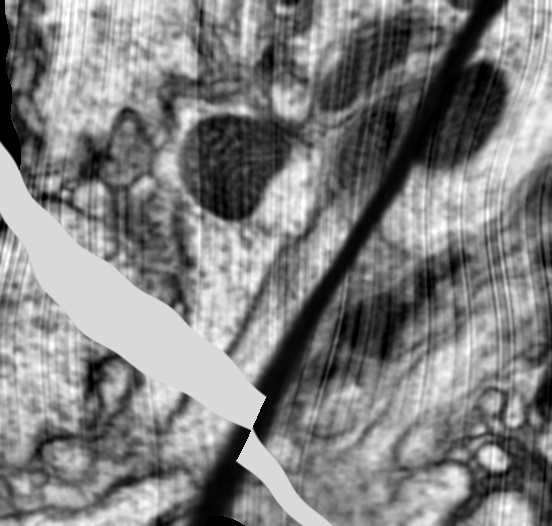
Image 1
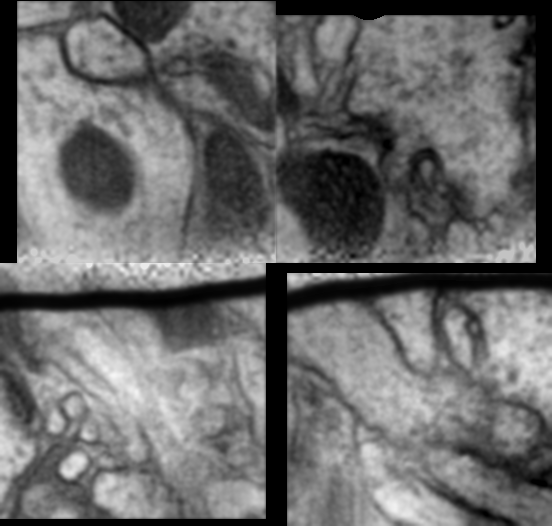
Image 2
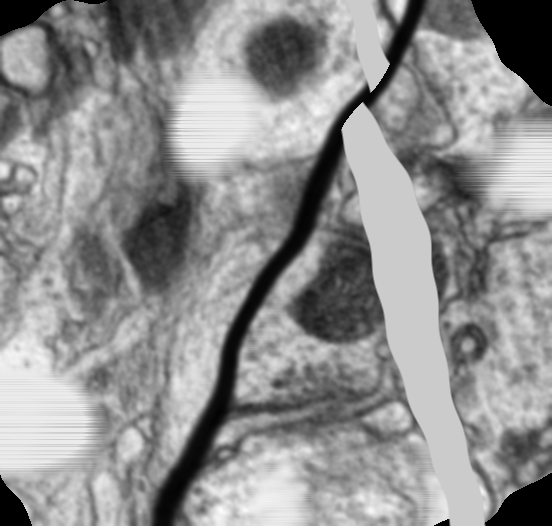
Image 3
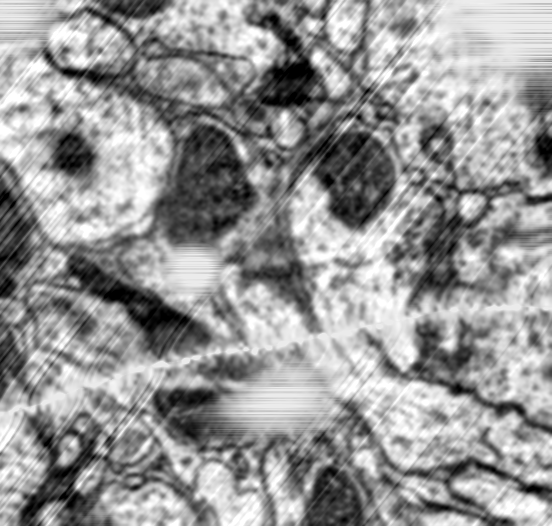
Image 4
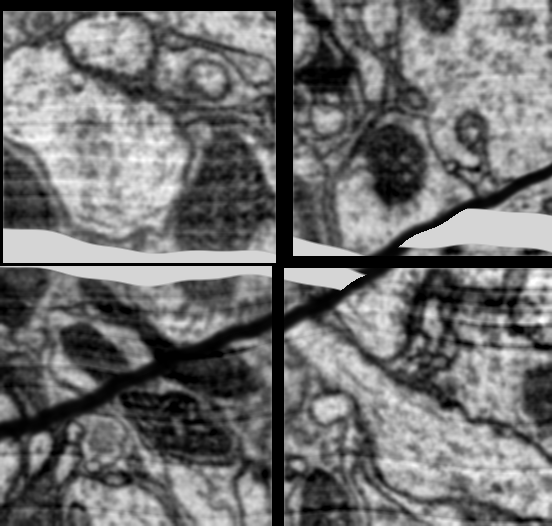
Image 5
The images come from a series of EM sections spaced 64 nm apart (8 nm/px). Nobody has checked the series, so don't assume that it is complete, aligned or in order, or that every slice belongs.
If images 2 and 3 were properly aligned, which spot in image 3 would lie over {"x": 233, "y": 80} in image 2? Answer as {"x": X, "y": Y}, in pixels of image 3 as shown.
{"x": 427, "y": 108}

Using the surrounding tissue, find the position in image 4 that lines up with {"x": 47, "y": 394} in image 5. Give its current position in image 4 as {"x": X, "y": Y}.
{"x": 30, "y": 362}

